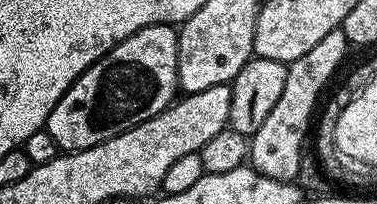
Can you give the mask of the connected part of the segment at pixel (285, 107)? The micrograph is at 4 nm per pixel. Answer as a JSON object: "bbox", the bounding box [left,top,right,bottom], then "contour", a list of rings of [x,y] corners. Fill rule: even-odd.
{"bbox":[248,29,348,183],"contour":[[[339,29],[327,33],[321,41],[316,41],[316,45],[312,45],[312,49],[308,49],[308,53],[304,53],[304,57],[288,64],[284,89],[276,100],[276,106],[273,107],[272,113],[268,113],[268,117],[264,117],[264,125],[260,125],[260,129],[256,129],[256,133],[248,139],[250,145],[248,163],[255,171],[264,173],[264,177],[272,177],[285,183],[299,178],[297,175],[302,171],[302,146],[308,143],[312,120],[323,98],[322,90],[325,89],[326,82],[333,77],[334,70],[341,65],[346,50],[348,50],[346,34]]]}

